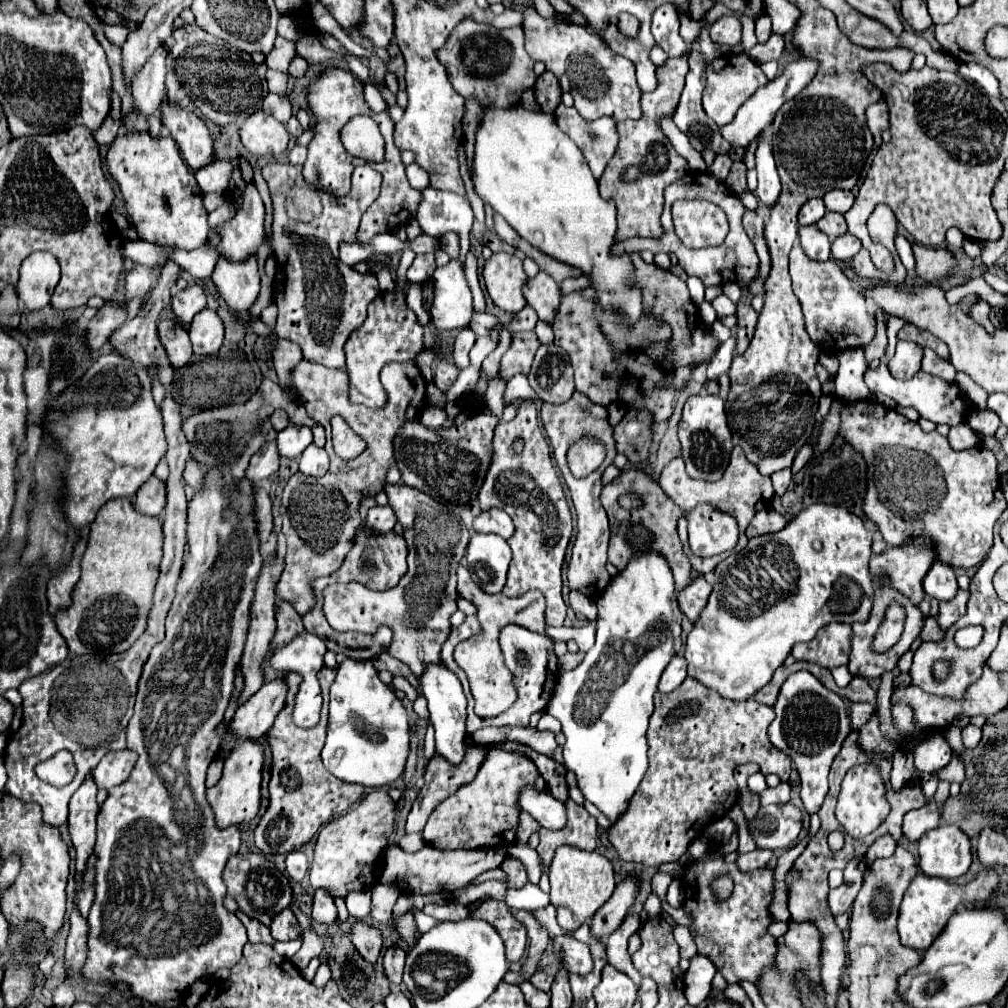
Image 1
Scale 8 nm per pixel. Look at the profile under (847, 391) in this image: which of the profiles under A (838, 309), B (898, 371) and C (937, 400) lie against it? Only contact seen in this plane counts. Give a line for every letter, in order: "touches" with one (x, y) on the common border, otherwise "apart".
A: touches (849, 348)
B: apart
C: touches (866, 384)

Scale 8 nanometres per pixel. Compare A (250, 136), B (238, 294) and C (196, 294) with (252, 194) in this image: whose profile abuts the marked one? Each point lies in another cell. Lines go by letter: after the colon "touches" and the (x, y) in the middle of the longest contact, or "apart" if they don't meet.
A: apart
B: touches (236, 260)
C: apart

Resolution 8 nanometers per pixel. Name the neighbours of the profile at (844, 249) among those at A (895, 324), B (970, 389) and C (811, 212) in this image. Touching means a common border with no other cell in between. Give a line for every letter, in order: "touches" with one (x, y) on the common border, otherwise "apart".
A: apart
B: apart
C: apart

